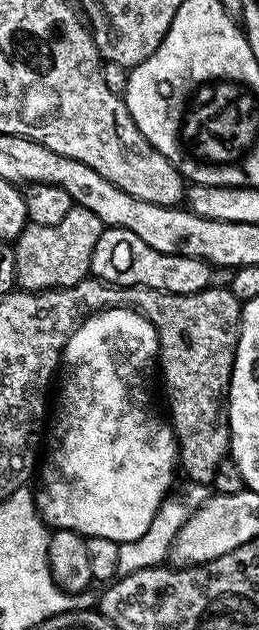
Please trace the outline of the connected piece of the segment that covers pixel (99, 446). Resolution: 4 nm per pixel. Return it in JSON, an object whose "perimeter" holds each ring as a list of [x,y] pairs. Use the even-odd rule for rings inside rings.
{"perimeter":[[[128,307],[102,309],[100,313],[89,314],[67,339],[65,349],[61,353],[63,373],[65,369],[65,382],[61,385],[61,406],[57,409],[57,422],[53,426],[50,424],[47,429],[47,444],[44,446],[43,460],[39,465],[41,486],[36,486],[35,489],[37,512],[40,513],[41,520],[45,522],[46,526],[53,529],[75,531],[76,533],[82,533],[85,537],[111,539],[118,543],[139,539],[151,527],[151,519],[155,519],[162,501],[170,492],[169,484],[173,481],[173,472],[178,472],[179,469],[177,437],[173,433],[172,424],[167,420],[166,414],[162,410],[160,413],[152,405],[153,393],[149,390],[149,380],[152,379],[153,373],[155,377],[155,362],[158,357],[159,346],[155,327],[142,313]]]}

